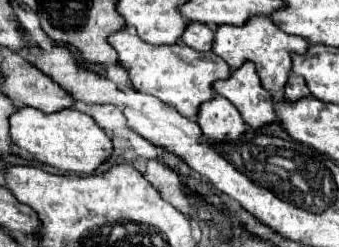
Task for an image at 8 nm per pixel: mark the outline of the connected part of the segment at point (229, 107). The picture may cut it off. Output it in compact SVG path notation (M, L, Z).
M215 96L213 100L201 104L197 122L203 134L217 142L237 140L245 132L241 114L237 114L237 108L227 98L221 96Z

